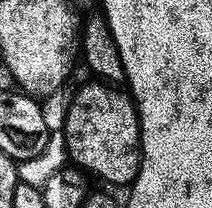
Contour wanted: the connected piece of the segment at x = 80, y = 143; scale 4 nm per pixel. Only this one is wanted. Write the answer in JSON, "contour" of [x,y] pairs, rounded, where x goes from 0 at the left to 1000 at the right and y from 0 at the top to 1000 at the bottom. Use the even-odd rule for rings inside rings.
{"contour":[[[429,404],[387,413],[344,457],[302,543],[292,635],[316,769],[420,856],[458,851],[509,889],[618,894],[660,817],[660,577],[642,495],[561,423]]]}

